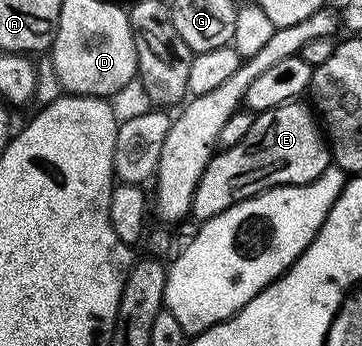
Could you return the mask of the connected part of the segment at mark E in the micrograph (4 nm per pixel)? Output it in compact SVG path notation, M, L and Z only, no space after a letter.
M300 101L290 102L257 114L251 130L245 133L240 143L221 150L211 157L208 167L204 169L204 175L200 177L200 183L197 184L196 195L193 196L190 208L191 216L197 218L197 222L201 223L222 214L228 207L261 192L263 188L274 188L278 185L306 185L315 181L331 166L329 145L326 144L319 122L313 110L308 105L306 107L302 104L303 102Z

